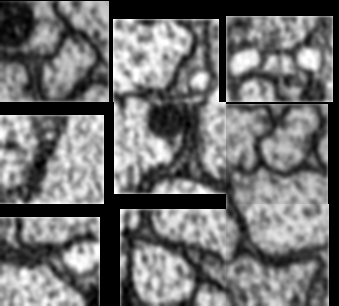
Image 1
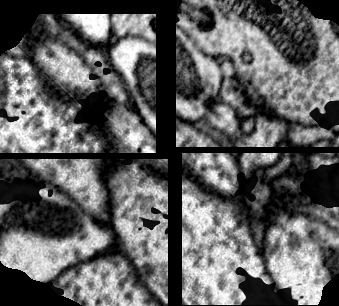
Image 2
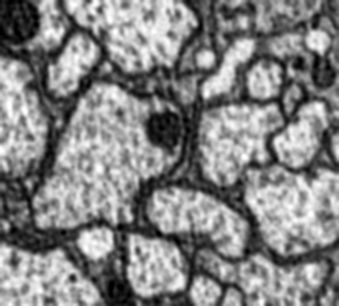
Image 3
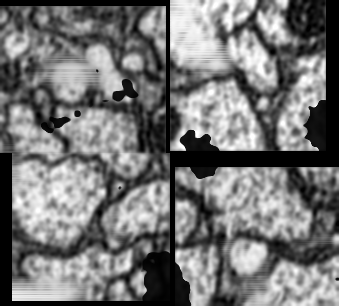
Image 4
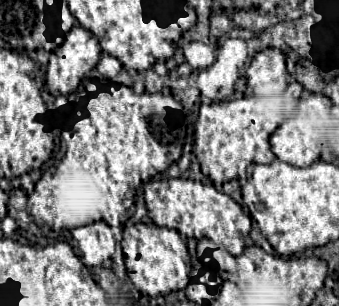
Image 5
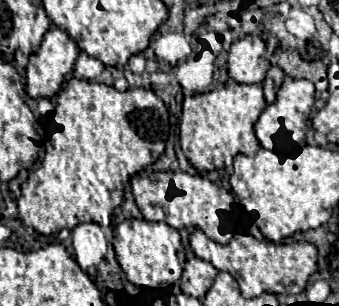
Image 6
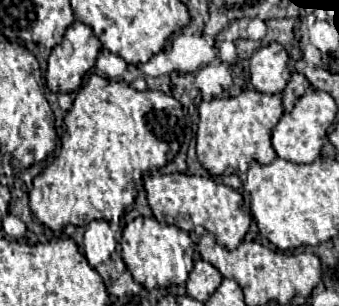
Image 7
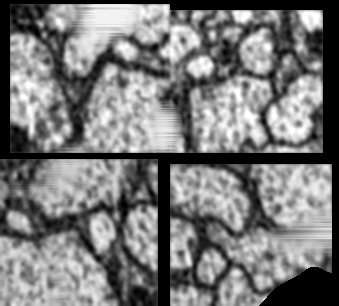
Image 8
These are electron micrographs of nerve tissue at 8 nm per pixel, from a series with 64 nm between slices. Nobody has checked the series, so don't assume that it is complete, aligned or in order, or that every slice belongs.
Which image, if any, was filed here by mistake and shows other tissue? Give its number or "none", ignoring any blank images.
2

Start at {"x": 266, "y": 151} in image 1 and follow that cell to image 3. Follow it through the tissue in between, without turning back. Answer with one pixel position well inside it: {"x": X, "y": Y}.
{"x": 297, "y": 146}

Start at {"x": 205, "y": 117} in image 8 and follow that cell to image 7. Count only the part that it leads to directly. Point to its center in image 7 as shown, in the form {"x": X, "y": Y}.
{"x": 232, "y": 132}

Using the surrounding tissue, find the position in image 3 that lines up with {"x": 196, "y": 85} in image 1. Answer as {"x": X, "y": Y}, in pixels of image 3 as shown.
{"x": 203, "y": 66}

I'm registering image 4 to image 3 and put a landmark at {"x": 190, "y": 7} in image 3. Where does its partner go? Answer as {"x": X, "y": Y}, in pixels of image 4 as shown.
{"x": 144, "y": 12}

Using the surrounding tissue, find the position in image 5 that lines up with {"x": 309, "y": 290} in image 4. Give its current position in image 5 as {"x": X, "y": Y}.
{"x": 34, "y": 276}

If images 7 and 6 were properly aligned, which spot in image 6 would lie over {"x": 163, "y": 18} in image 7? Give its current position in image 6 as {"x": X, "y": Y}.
{"x": 139, "y": 15}

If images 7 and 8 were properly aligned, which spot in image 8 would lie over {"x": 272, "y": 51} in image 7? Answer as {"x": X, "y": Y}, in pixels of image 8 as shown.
{"x": 259, "y": 35}

